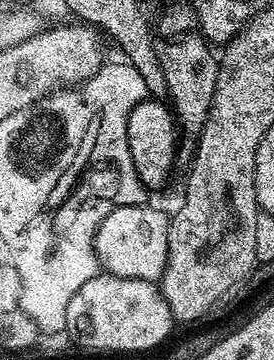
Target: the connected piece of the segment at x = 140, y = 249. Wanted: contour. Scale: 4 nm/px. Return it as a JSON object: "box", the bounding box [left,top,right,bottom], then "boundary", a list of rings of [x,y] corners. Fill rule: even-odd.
{"box":[94,204,171,281],"boundary":[[[119,204],[100,222],[94,239],[99,265],[109,275],[137,280],[161,281],[168,262],[168,230],[171,217],[145,204]]]}

